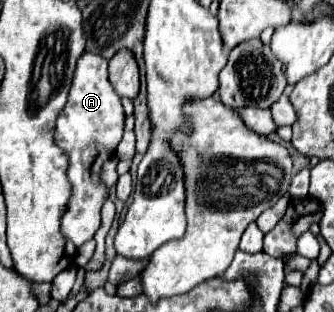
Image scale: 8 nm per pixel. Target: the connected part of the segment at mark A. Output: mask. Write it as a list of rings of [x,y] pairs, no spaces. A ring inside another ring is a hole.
[[[84,53],[78,59],[68,103],[56,121],[56,143],[70,157],[68,177],[72,183],[70,205],[62,217],[62,233],[80,247],[90,241],[100,227],[100,209],[108,197],[108,189],[100,181],[102,163],[112,155],[122,139],[124,109],[120,97],[108,79],[108,61],[94,53]]]

